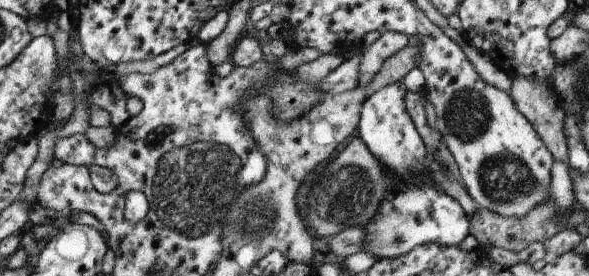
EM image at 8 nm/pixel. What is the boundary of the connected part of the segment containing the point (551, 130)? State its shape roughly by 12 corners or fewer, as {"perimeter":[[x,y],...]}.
{"perimeter":[[514,77],[508,92],[556,161],[567,164],[558,99]]}

